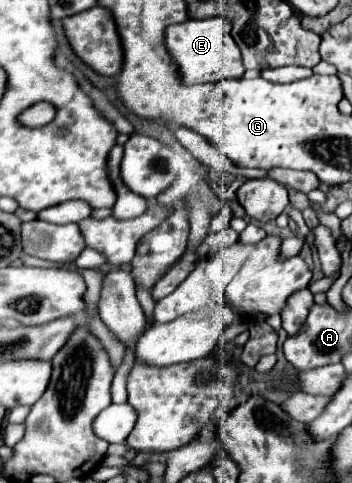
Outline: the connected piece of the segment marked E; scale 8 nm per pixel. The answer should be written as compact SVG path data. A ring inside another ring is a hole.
M222 17L210 19L188 19L186 23L178 23L166 29L166 47L172 57L176 57L176 65L180 69L184 83L208 83L220 79L240 79L244 75L242 55L236 41L230 35L230 21Z

